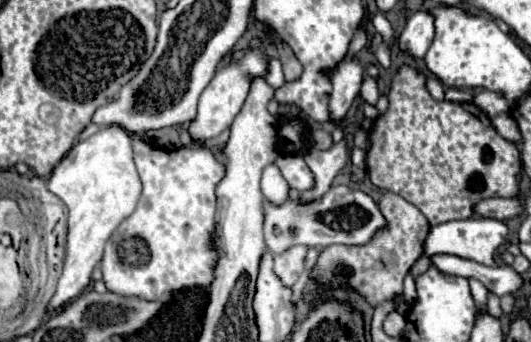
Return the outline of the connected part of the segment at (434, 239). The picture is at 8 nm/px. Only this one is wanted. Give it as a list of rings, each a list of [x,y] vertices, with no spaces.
[[[468,218],[468,220],[452,220],[452,222],[444,222],[430,228],[428,238],[424,242],[424,254],[426,256],[434,256],[434,254],[452,254],[452,256],[460,256],[466,260],[474,260],[480,264],[490,264],[490,266],[498,266],[492,260],[492,254],[496,250],[496,246],[500,246],[508,236],[508,226],[502,220],[494,220],[494,218]]]

